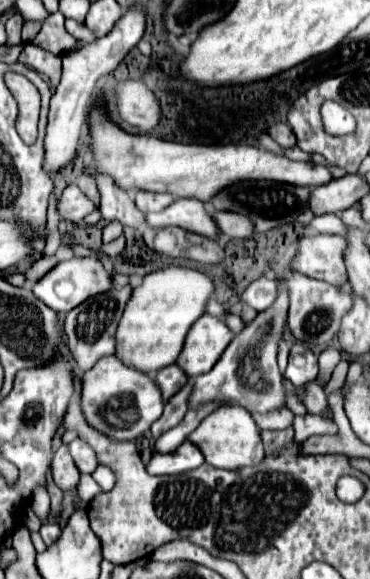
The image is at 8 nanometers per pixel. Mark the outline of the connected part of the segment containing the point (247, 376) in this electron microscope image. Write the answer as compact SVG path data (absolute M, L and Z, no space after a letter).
M282 280L278 282L278 298L276 302L258 312L258 316L232 338L216 366L194 380L194 394L190 398L190 408L208 402L208 400L224 400L224 402L238 402L248 412L272 412L276 408L286 406L284 400L284 388L282 388L282 376L278 372L278 344L282 340L284 330L288 328L286 316L288 316L288 286Z

